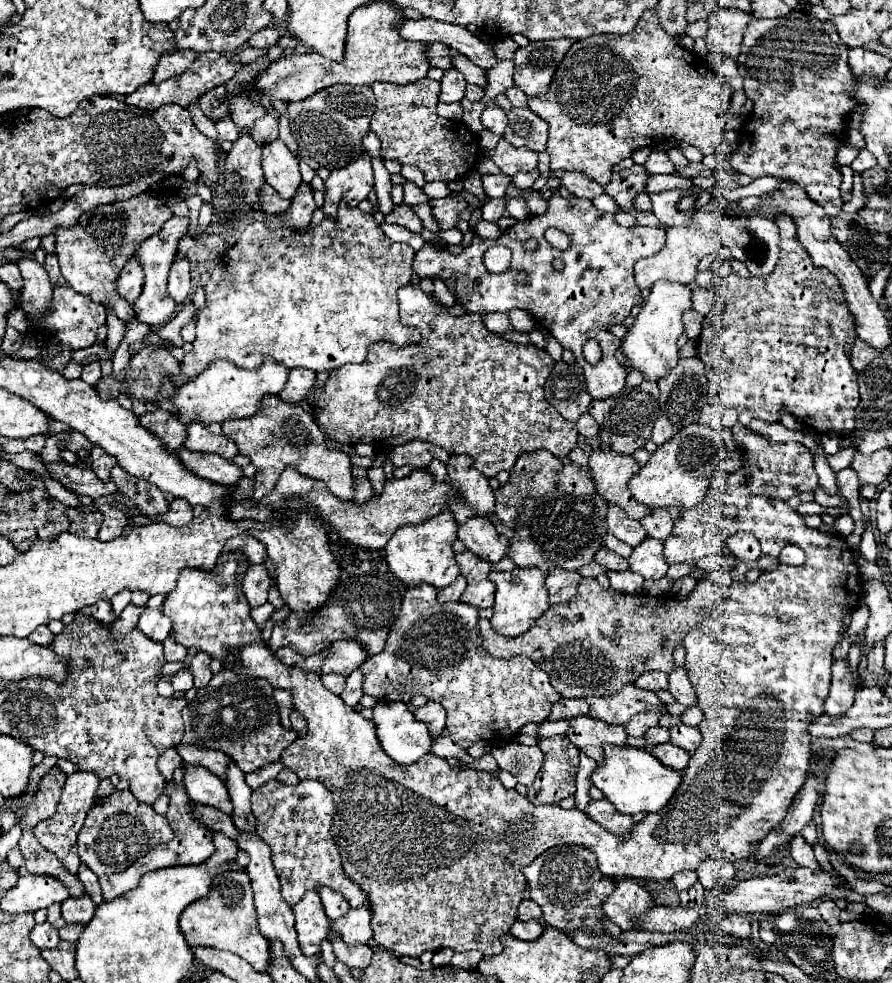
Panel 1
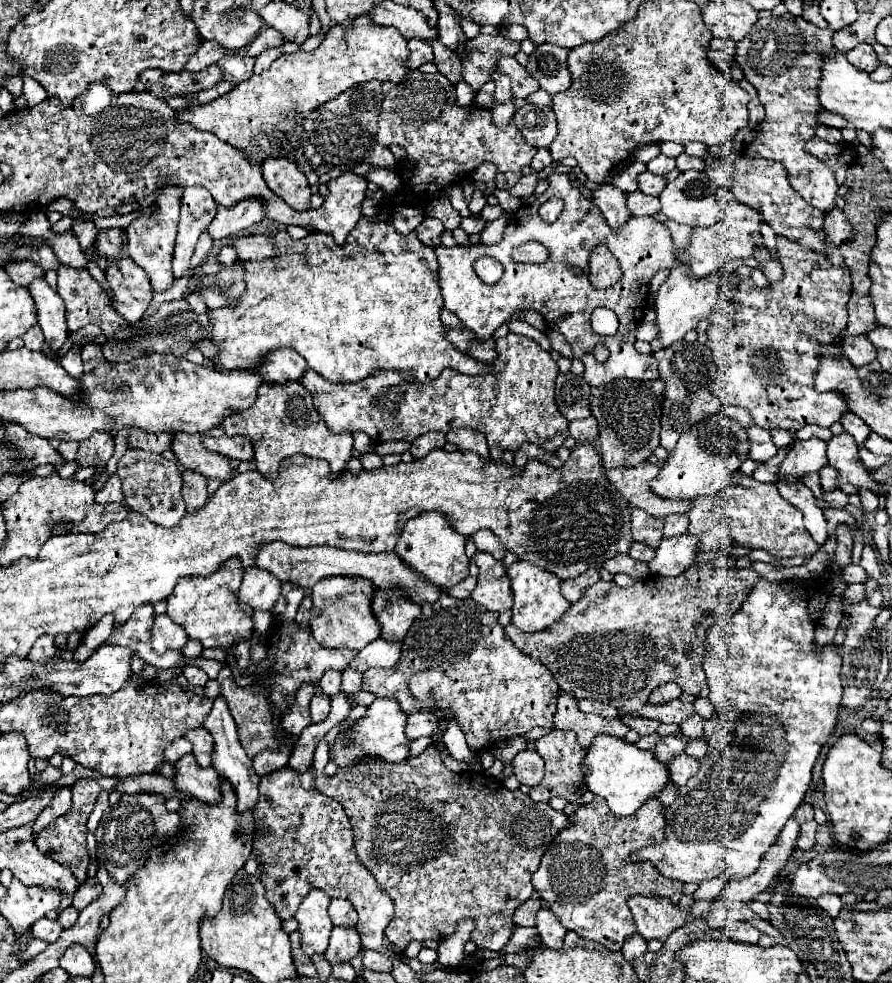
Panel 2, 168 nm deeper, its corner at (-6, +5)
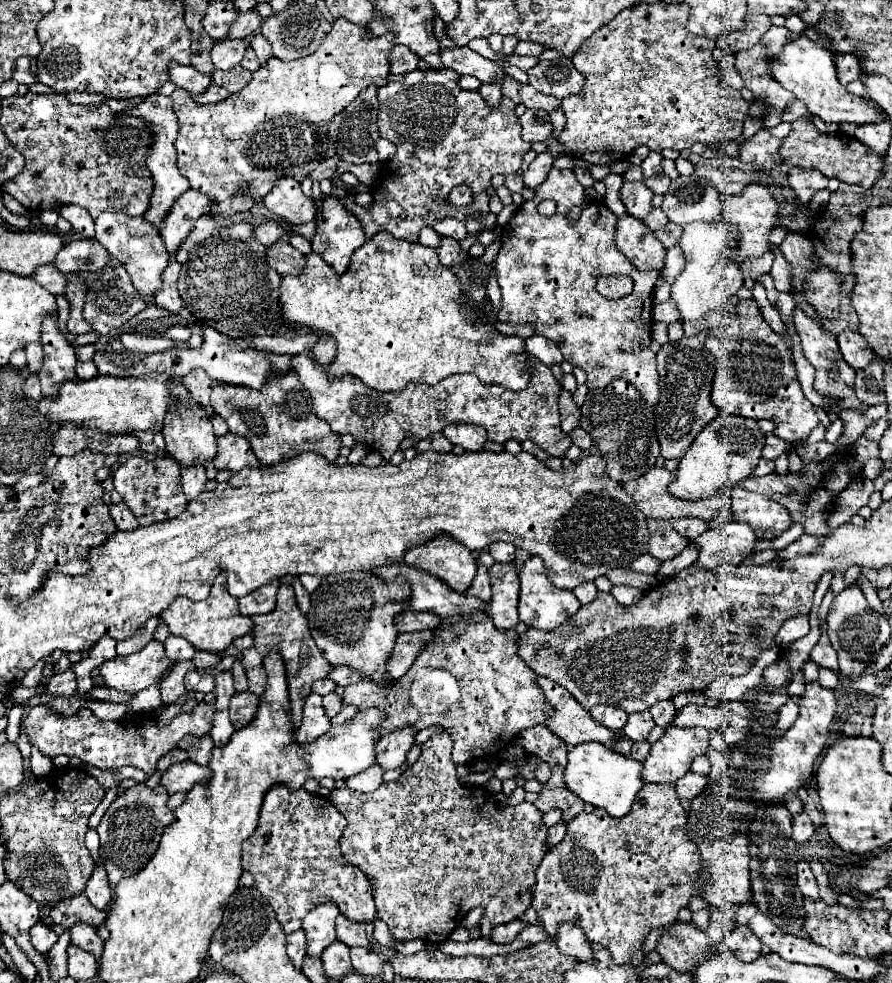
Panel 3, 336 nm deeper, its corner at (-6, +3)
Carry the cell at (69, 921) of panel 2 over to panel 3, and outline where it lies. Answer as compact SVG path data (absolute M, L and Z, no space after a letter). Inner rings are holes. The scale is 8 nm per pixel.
M77 923L77 925L73 925L69 929L69 933L71 933L71 943L73 945L79 945L81 949L91 951L95 955L103 953L103 941L101 941L101 937L97 935L97 931L91 925Z

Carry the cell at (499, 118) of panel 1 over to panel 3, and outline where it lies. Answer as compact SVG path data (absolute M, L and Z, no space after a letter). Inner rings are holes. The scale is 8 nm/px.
M469 47L443 49L441 61L447 67L455 69L457 73L467 73L467 75L473 75L473 77L481 79L481 83L493 83L493 81L501 83L507 77L505 69L499 63L481 57L479 53L471 51Z

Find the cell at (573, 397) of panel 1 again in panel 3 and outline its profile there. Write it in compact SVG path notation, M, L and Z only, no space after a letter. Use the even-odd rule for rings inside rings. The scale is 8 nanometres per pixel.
M561 389L559 411L561 411L561 429L565 433L569 433L573 427L579 425L579 421L581 421L581 409L575 405L573 393L569 393L567 389Z

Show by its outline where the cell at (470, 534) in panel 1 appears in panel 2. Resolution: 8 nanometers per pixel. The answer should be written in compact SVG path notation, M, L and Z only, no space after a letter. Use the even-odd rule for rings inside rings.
M479 531L479 533L477 533L477 535L473 535L471 539L475 541L475 545L477 545L477 549L479 549L479 551L491 553L491 555L493 555L493 557L497 557L497 559L503 559L503 557L505 557L505 553L507 553L507 549L501 545L499 537L497 537L497 535L493 535L493 531Z

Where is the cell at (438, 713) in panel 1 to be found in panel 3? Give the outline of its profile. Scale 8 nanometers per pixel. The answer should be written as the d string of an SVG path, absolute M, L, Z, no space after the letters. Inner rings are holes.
M405 725L387 733L377 741L377 763L383 769L399 769L405 763L409 749L415 745L417 729L413 725Z

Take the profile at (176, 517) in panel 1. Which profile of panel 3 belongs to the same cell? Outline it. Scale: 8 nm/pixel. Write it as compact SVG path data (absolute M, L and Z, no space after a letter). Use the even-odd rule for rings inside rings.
M203 465L187 467L181 471L181 487L183 487L187 501L193 501L205 489L205 481L207 481L207 475L205 475Z

